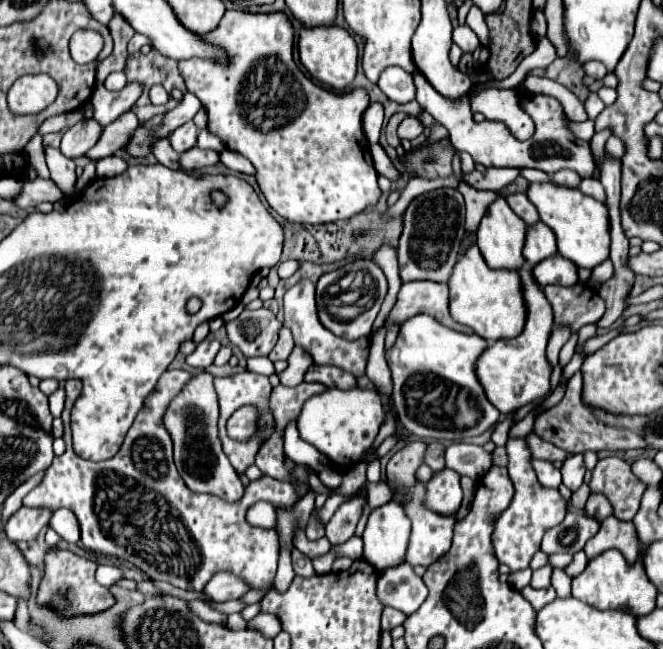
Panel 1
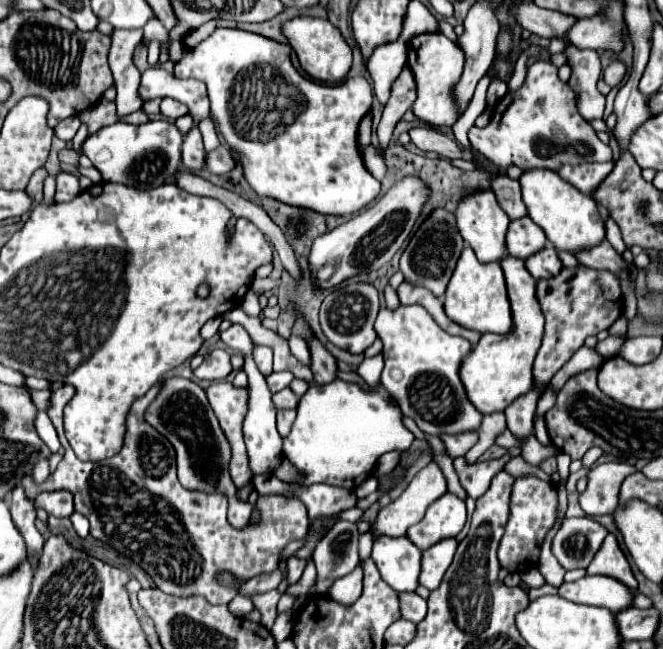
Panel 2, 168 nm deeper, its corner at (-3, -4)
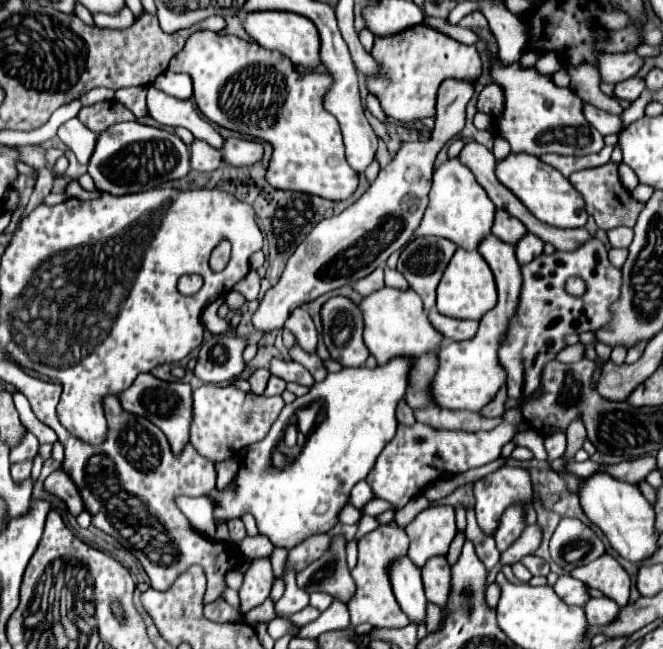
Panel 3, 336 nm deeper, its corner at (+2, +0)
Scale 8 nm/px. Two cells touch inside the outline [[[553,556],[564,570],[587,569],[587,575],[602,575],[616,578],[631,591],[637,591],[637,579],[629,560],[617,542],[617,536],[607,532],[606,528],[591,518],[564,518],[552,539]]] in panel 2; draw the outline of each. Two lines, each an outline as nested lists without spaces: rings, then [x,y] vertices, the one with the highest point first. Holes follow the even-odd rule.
[[[564,518],[552,539],[553,556],[564,570],[585,569],[608,532],[591,518]]]
[[[609,532],[591,563],[586,566],[587,575],[602,575],[616,578],[616,581],[623,582],[631,591],[637,591],[637,579],[629,560],[617,542],[617,536]]]

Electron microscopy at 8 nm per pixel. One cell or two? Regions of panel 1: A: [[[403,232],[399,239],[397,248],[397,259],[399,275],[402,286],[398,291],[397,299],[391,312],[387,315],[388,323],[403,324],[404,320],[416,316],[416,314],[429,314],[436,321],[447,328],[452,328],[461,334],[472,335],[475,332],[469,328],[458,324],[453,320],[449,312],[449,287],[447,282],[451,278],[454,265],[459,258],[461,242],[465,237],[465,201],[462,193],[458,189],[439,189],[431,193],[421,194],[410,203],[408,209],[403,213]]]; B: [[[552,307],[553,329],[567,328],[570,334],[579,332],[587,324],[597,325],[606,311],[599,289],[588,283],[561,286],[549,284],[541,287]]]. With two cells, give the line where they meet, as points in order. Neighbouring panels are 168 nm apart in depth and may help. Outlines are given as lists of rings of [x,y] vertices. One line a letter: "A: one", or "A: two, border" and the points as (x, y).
A: two, border (402, 283), (419, 279), (446, 283)
B: one

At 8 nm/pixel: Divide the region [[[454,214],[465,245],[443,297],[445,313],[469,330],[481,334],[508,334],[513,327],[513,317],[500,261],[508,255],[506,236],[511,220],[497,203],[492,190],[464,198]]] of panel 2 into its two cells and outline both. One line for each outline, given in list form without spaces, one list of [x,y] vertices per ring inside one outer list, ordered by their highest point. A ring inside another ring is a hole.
[[[492,190],[479,191],[460,201],[459,207],[454,211],[456,227],[459,229],[465,244],[471,246],[479,262],[500,262],[508,255],[506,236],[511,220],[503,208],[497,203]]]
[[[465,244],[451,275],[444,299],[445,313],[459,326],[481,334],[508,334],[513,327],[513,317],[500,262],[479,262],[471,246]]]

